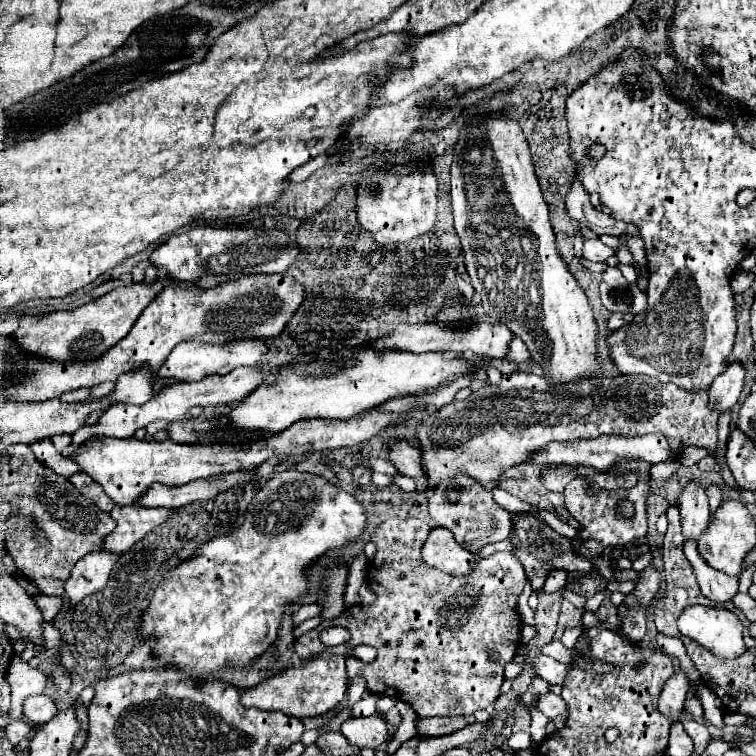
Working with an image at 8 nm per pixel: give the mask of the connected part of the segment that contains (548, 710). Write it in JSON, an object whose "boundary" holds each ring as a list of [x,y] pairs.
{"boundary":[[[541,694],[541,698],[537,698],[537,708],[547,716],[547,718],[555,718],[559,714],[567,714],[567,704],[561,696],[555,694]]]}

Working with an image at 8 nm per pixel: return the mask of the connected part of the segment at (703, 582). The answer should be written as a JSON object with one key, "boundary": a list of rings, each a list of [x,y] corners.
{"boundary":[[[685,542],[685,556],[695,570],[697,582],[699,582],[705,598],[709,598],[713,602],[731,602],[733,600],[733,596],[737,594],[737,588],[739,588],[737,578],[719,574],[719,570],[713,570],[711,566],[707,566],[705,560],[701,560],[695,542]]]}

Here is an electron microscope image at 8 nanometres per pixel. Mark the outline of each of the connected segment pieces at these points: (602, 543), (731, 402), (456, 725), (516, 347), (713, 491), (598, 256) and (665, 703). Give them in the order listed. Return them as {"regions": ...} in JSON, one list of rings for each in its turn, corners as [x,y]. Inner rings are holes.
{"regions":[[[[623,462],[619,472],[627,472],[627,470],[637,470],[639,472],[639,482],[633,490],[619,490],[619,492],[607,492],[601,490],[597,494],[593,494],[589,490],[589,482],[583,478],[577,478],[573,482],[569,482],[569,486],[565,488],[565,506],[569,510],[569,514],[581,522],[581,530],[579,530],[579,540],[573,540],[573,548],[579,556],[583,558],[591,558],[591,556],[599,556],[603,552],[603,548],[607,546],[625,546],[625,544],[641,544],[645,534],[647,534],[647,512],[645,512],[645,500],[649,494],[649,466],[647,462]],[[619,502],[631,502],[635,508],[635,514],[631,518],[625,518],[619,514]]],[[[731,362],[727,366],[727,370],[721,376],[717,376],[713,380],[713,384],[709,386],[709,408],[717,410],[717,412],[731,410],[739,400],[743,382],[745,382],[743,364]]],[[[453,716],[453,718],[415,718],[417,724],[417,736],[429,736],[429,738],[439,738],[445,734],[453,734],[467,724],[473,724],[473,716]]],[[[513,338],[511,344],[509,344],[509,354],[507,354],[507,360],[513,360],[517,364],[523,364],[529,360],[529,350],[525,346],[525,342],[521,338]]],[[[710,485],[706,493],[709,498],[710,516],[712,516],[721,503],[721,488],[718,485]]],[[[599,238],[595,240],[585,240],[585,246],[583,246],[583,256],[591,262],[605,262],[609,256],[613,256],[615,250],[613,248],[607,248]]],[[[675,672],[663,686],[663,692],[659,696],[659,712],[665,714],[671,722],[677,722],[681,712],[683,712],[683,702],[685,702],[685,696],[687,696],[687,690],[689,690],[689,684],[687,684],[687,678],[683,672]]]]}

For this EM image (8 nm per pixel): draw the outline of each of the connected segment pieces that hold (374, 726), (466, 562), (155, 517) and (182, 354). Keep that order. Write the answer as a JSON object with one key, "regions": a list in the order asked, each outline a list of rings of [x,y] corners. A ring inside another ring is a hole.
{"regions":[[[[381,698],[377,704],[377,716],[367,718],[349,718],[341,724],[341,734],[347,742],[357,748],[379,748],[389,738],[389,728],[381,718],[395,702],[391,698]]],[[[433,528],[425,546],[421,548],[421,558],[427,566],[443,570],[451,576],[467,576],[475,566],[475,556],[461,548],[453,534],[445,528]]],[[[115,506],[111,518],[117,522],[113,534],[103,542],[103,550],[127,552],[135,542],[143,540],[153,528],[163,524],[175,510],[143,508],[143,506]]],[[[233,340],[225,344],[205,344],[205,342],[181,342],[173,348],[173,352],[167,358],[167,364],[159,370],[157,380],[175,378],[181,382],[193,382],[207,378],[211,374],[227,374],[229,370],[235,370],[237,366],[255,366],[261,356],[267,352],[267,344],[261,340]]]]}

